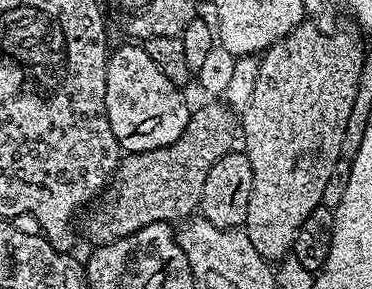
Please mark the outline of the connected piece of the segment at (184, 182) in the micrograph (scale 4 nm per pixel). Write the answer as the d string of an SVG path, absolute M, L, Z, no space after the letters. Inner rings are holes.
M222 103L202 105L199 109L197 106L190 114L188 127L184 127L184 135L180 135L176 143L143 153L126 153L118 162L112 184L101 198L102 209L86 221L87 239L94 241L95 246L107 245L152 223L175 223L189 218L193 214L190 212L202 204L204 179L208 179L212 163L231 152L233 145L230 144L236 141L236 117L229 112L233 113Z

